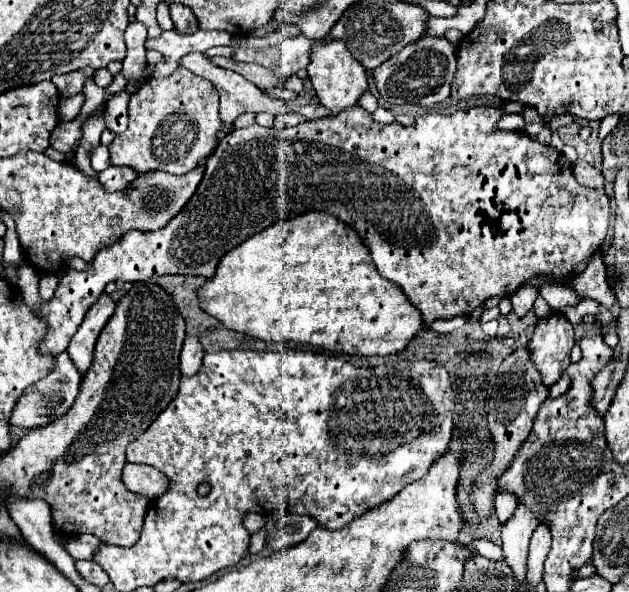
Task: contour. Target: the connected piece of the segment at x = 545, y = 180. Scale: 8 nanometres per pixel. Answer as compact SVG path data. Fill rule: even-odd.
M355 107L355 109L347 109L335 117L323 117L323 119L313 119L313 121L305 121L299 123L297 127L291 129L267 129L261 125L249 125L245 129L233 129L227 137L223 137L215 149L215 153L207 159L205 165L205 175L197 187L197 193L191 197L191 201L183 207L183 213L179 213L179 217L175 217L175 221L171 221L171 225L155 231L155 233L139 233L139 231L131 231L125 233L119 241L115 241L113 245L109 245L107 249L101 249L99 255L95 255L95 261L89 263L87 269L83 271L73 271L69 269L67 275L59 281L59 287L55 291L55 297L49 303L43 303L39 299L37 293L37 273L29 267L23 265L19 267L19 289L23 293L23 299L35 309L35 313L39 313L49 327L47 337L41 341L41 353L63 353L71 341L71 337L75 335L75 331L79 329L85 313L89 311L89 307L97 301L97 297L105 291L105 285L109 281L147 281L151 277L157 275L195 275L195 277L213 277L217 263L221 261L221 257L225 253L229 253L233 247L241 245L245 239L253 237L255 233L267 229L273 223L309 213L309 211L323 211L329 213L333 217L337 217L339 221L343 221L345 225L353 227L357 231L357 235L361 237L363 245L367 245L377 271L397 283L403 293L407 295L407 299L411 301L411 305L415 305L421 315L423 315L423 323L429 327L433 321L437 319L453 319L457 315L471 315L477 307L481 307L489 297L511 297L529 277L535 275L547 275L551 279L563 279L575 273L575 267L583 261L589 261L591 255L603 245L605 235L607 235L607 227L609 227L609 217L611 217L611 205L609 205L609 197L605 193L605 189L591 189L591 187L583 187L575 181L573 175L573 165L569 163L569 159L557 151L551 145L541 145L535 139L531 139L525 131L505 131L505 129L497 129L497 121L501 119L501 109L497 107L471 107L471 109L463 109L463 111L455 111L451 115L423 115L419 117L413 125L405 127L401 123L377 123L371 119L371 115L363 109L363 107Z

